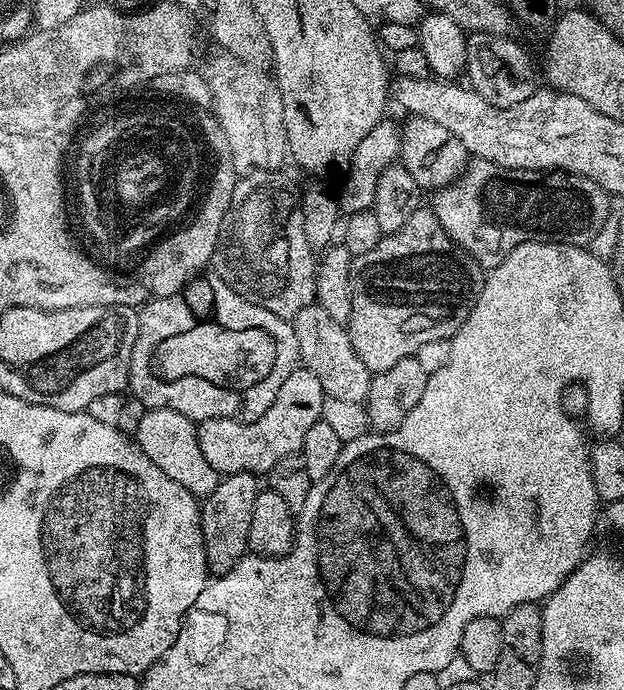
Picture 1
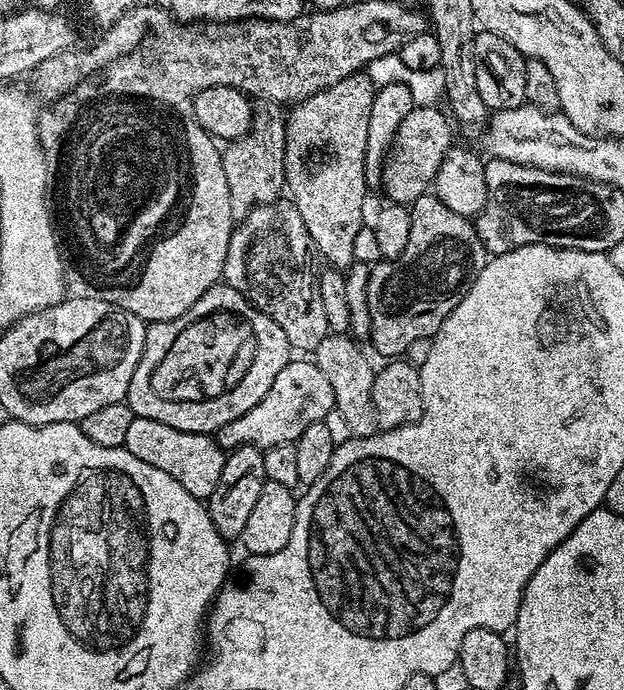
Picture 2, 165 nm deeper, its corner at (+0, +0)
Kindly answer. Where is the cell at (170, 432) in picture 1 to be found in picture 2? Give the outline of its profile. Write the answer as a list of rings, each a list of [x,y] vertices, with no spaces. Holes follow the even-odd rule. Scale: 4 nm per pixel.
[[[133,416],[123,447],[130,450],[134,458],[142,458],[142,462],[150,462],[150,466],[166,470],[166,474],[170,474],[174,482],[178,482],[195,500],[201,502],[207,501],[214,494],[222,478],[226,452],[207,432],[183,432],[150,418]]]

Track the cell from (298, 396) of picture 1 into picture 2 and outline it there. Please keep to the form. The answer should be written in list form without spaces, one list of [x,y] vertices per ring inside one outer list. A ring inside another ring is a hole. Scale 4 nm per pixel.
[[[293,358],[282,371],[278,378],[274,378],[274,386],[251,410],[246,410],[242,418],[234,418],[234,422],[226,422],[214,434],[214,439],[221,448],[231,450],[242,446],[254,446],[261,450],[273,448],[279,444],[295,444],[296,440],[306,430],[306,426],[327,421],[333,415],[336,403],[334,390],[330,390],[330,382],[322,370],[311,359]]]

